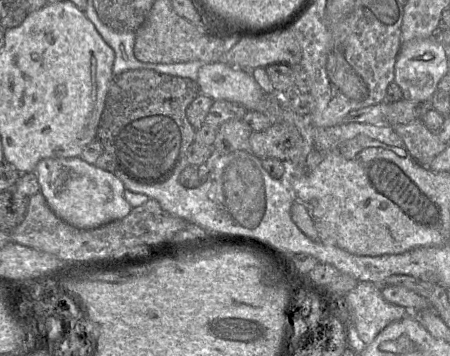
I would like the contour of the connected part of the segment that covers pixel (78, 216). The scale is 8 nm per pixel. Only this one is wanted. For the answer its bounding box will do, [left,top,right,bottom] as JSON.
[35,156,132,229]

